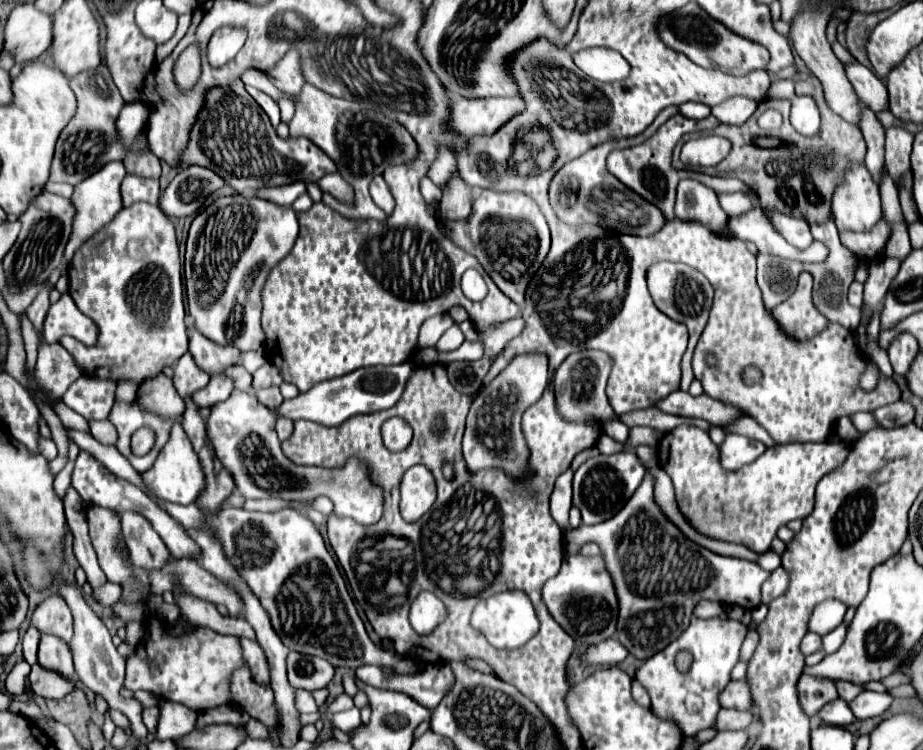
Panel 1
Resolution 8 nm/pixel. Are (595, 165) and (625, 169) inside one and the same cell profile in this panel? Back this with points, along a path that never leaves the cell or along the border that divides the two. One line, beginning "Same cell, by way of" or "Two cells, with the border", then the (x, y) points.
Two cells, with the border (638, 142), (636, 146), (630, 148), (613, 150), (607, 156), (606, 167), (625, 186), (628, 186), (632, 191), (640, 195), (645, 202), (648, 202)

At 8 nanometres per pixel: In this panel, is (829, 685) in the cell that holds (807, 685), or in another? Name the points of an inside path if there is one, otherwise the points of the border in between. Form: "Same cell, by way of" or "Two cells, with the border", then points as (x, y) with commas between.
Same cell, by way of (818, 685)

